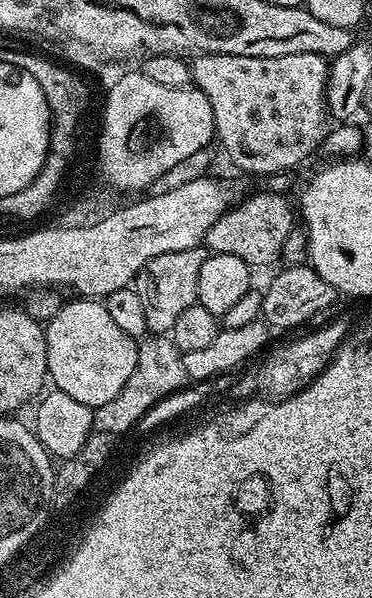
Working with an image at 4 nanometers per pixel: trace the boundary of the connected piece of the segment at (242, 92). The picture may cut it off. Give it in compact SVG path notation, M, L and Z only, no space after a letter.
M200 53L190 58L194 88L202 89L211 104L217 141L223 144L231 161L243 173L256 173L266 179L273 173L287 173L306 157L320 152L329 128L327 112L328 58L321 55L281 55L280 57L250 57L232 53Z

